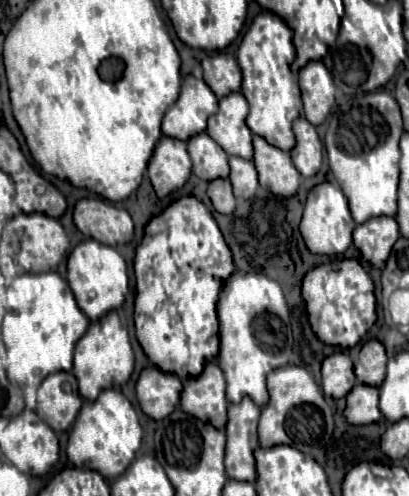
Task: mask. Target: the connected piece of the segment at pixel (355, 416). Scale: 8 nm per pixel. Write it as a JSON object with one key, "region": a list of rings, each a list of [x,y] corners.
{"region":[[[355,384],[355,388],[347,394],[347,408],[345,408],[343,416],[349,424],[355,424],[355,426],[373,424],[381,418],[377,402],[379,402],[377,388],[371,388],[365,384]]]}

